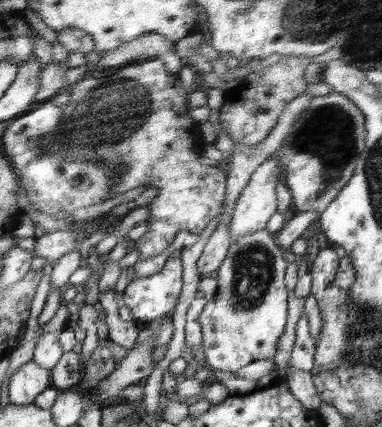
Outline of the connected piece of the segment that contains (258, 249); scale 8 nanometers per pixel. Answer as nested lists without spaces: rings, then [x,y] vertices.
[[[268,229],[239,236],[230,243],[226,258],[218,268],[216,293],[207,300],[198,318],[203,334],[198,353],[204,354],[207,363],[213,369],[235,373],[254,360],[273,360],[276,341],[282,336],[286,324],[286,298],[288,298],[288,289],[284,286],[286,259],[283,249],[275,241],[275,234],[268,232]]]

